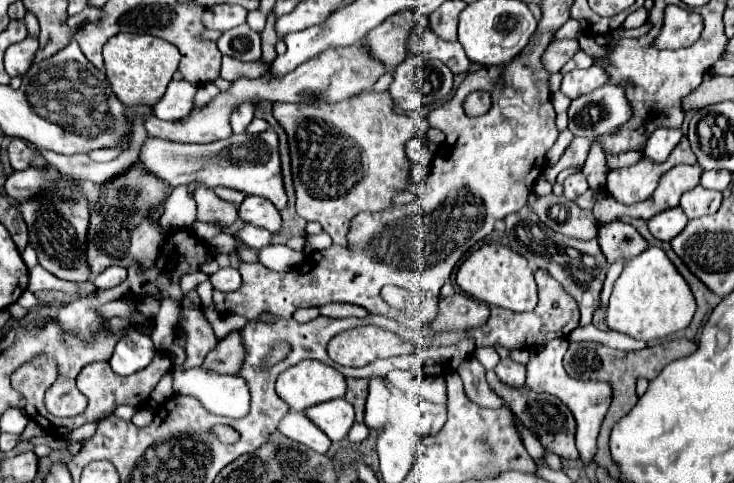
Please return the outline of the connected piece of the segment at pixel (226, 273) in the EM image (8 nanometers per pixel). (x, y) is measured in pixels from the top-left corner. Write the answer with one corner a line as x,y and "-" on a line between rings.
220,268
216,274
210,276
210,282
220,292
234,292
240,288
242,278
236,268

